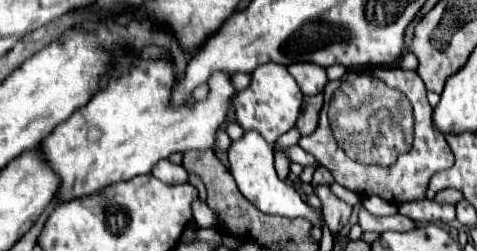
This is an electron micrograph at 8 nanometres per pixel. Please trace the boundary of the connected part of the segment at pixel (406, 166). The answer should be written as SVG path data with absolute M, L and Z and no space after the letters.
M377 67L372 71L374 77L379 78L388 85L388 87L396 87L398 91L402 91L413 107L414 116L414 141L412 151L408 151L408 155L400 155L400 159L392 165L392 167L364 167L362 163L352 163L352 159L348 159L348 155L344 155L344 151L340 151L340 147L336 147L336 139L332 139L332 130L329 119L326 117L326 111L329 109L330 100L334 92L340 87L341 80L329 81L323 90L324 105L320 111L320 123L316 127L316 131L308 137L300 139L300 147L308 153L312 153L320 165L324 165L336 183L360 193L362 197L372 197L378 195L384 201L392 203L392 205L400 205L406 201L416 201L416 199L424 199L426 195L426 187L428 181L434 173L444 171L448 167L452 167L454 163L454 155L444 139L444 135L434 129L432 123L432 107L426 99L426 87L422 83L422 79L416 75L416 71L404 71L400 67Z

